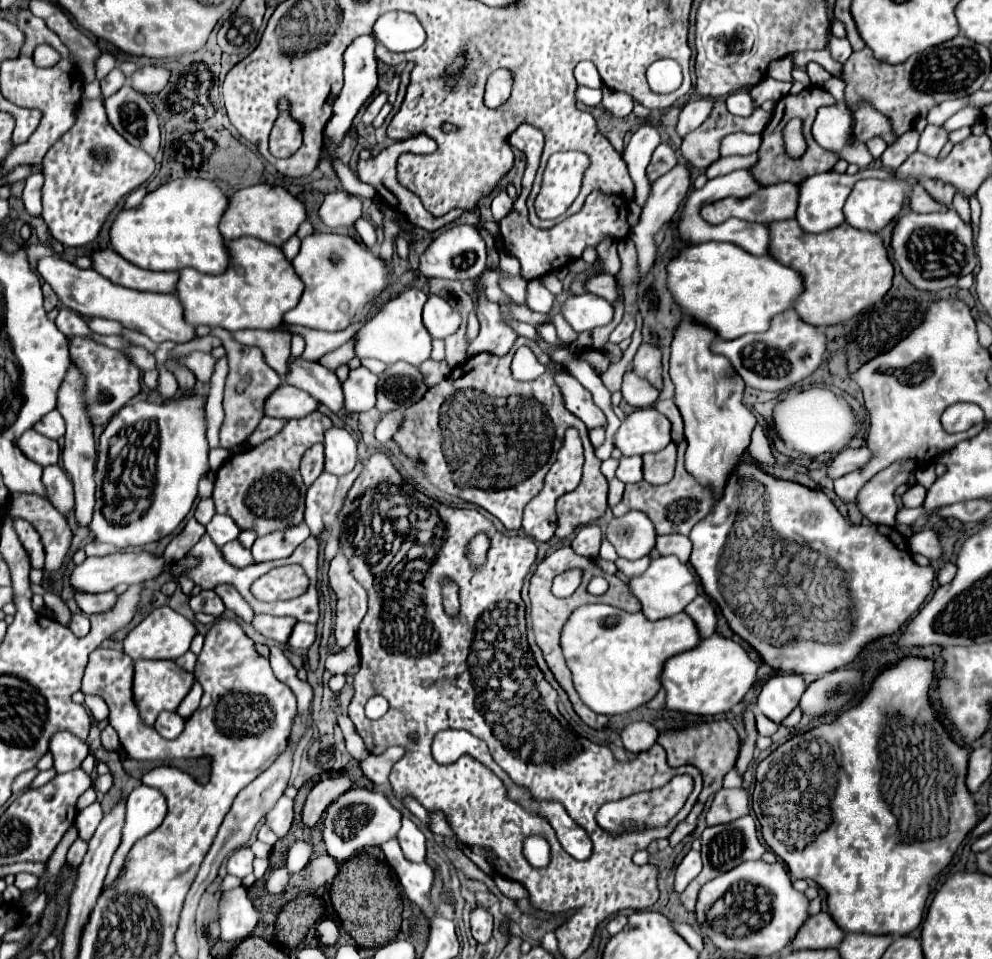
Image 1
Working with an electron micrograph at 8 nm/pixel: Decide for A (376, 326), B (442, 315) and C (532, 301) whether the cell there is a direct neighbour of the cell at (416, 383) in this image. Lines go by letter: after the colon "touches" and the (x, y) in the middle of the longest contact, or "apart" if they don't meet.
A: touches (405, 361)
B: apart
C: apart

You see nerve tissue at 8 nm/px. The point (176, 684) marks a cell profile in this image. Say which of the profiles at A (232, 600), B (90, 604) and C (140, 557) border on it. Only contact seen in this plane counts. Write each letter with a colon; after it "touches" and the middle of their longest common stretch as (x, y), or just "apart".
A: apart
B: apart
C: apart

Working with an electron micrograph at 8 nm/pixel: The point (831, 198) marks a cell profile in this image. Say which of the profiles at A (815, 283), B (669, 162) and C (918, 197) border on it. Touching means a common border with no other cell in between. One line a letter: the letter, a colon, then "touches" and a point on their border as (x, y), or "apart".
A: touches (815, 232)
B: apart
C: apart

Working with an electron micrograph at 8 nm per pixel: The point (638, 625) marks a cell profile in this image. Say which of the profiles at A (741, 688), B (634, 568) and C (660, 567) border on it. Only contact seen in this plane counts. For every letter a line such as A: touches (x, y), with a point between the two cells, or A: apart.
A: touches (668, 659)
B: apart
C: touches (659, 618)

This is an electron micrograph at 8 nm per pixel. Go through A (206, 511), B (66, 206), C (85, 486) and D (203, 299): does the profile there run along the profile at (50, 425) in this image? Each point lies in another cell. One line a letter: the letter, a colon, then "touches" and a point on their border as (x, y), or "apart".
A: apart
B: apart
C: touches (64, 420)
D: apart

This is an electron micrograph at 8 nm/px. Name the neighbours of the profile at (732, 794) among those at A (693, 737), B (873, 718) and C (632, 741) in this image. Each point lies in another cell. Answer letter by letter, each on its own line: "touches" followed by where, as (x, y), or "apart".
A: touches (718, 789)
B: touches (751, 802)
C: apart

